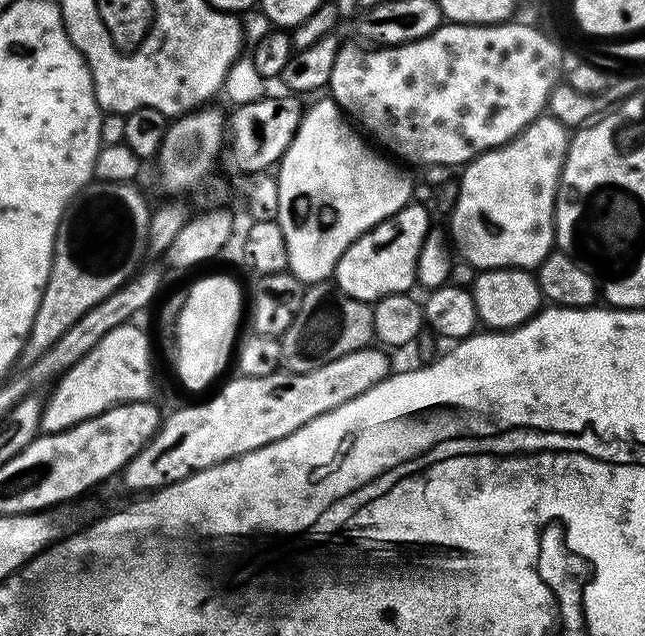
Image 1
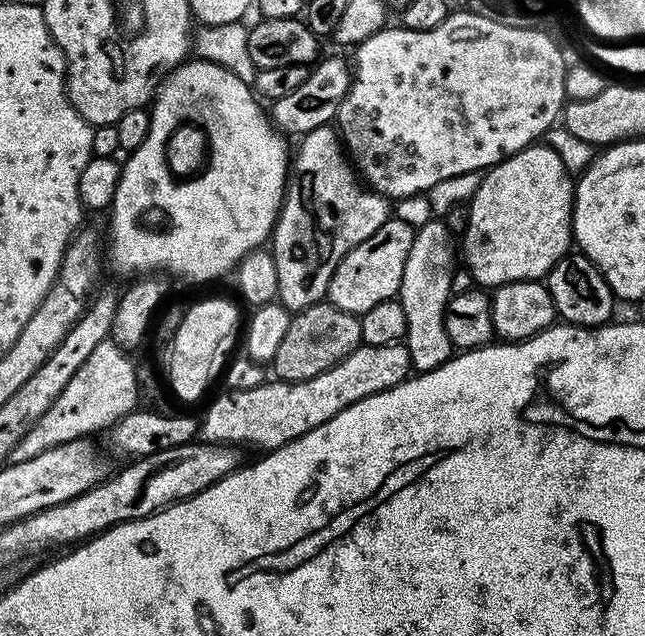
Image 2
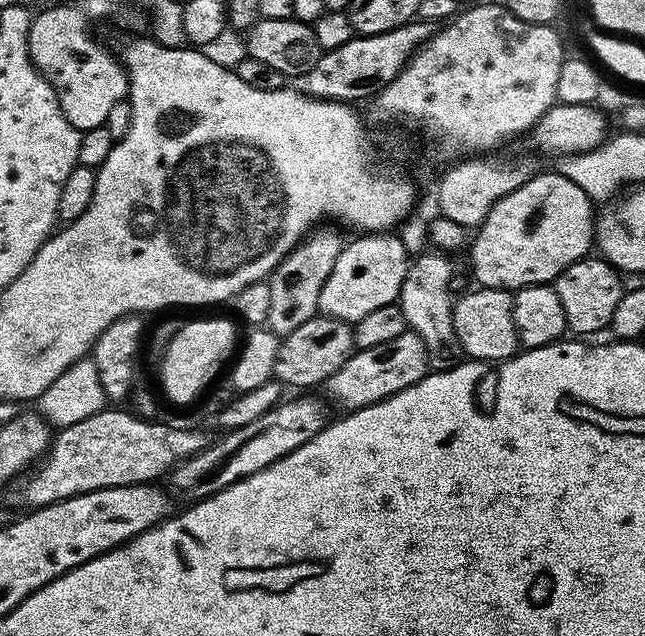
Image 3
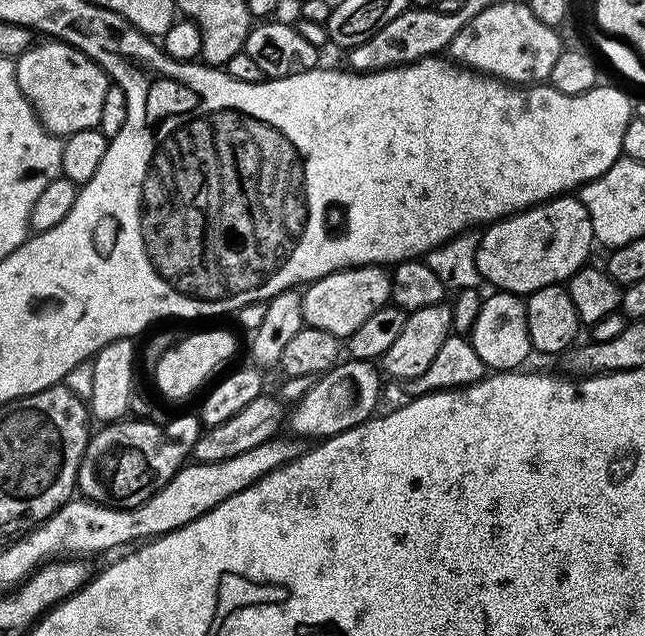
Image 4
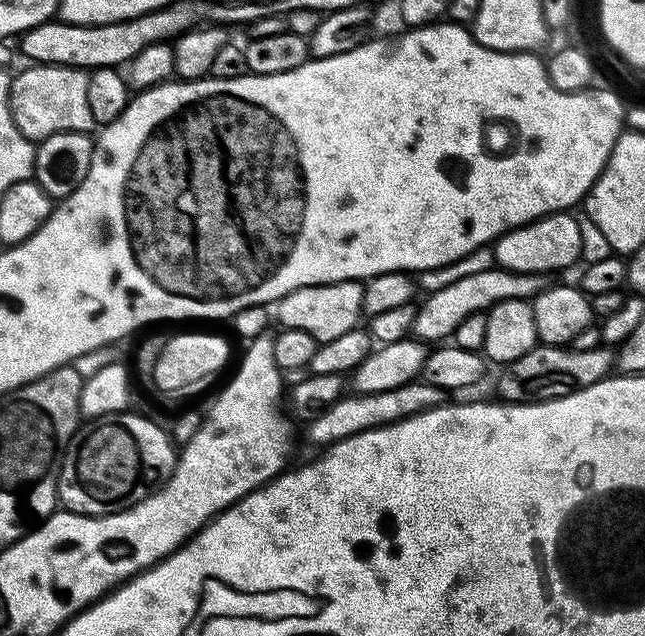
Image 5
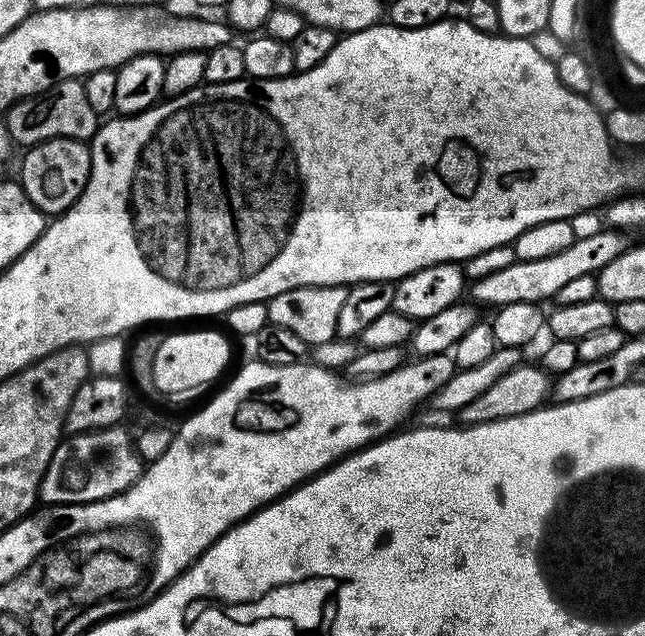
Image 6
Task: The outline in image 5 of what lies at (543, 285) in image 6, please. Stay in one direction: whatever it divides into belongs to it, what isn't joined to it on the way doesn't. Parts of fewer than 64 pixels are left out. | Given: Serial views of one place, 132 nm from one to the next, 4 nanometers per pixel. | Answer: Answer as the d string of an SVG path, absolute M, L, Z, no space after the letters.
M493 266L482 270L478 274L470 274L466 278L458 278L458 282L450 282L450 286L442 286L436 292L429 292L423 298L424 305L416 308L416 316L412 319L411 335L421 342L429 342L428 340L440 340L436 342L444 342L458 330L458 326L466 318L470 318L475 312L484 312L492 307L493 304L502 302L503 300L528 300L535 297L536 293L541 291L541 277L533 274L527 276L521 272L507 272L505 268Z

